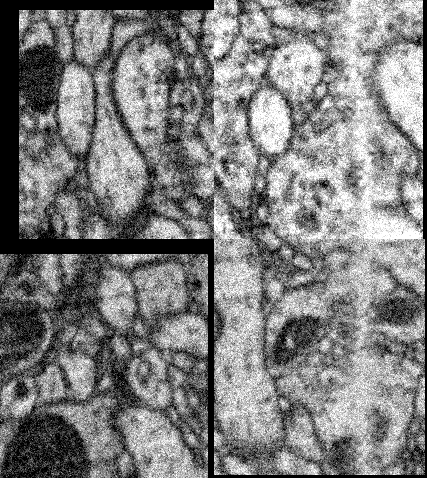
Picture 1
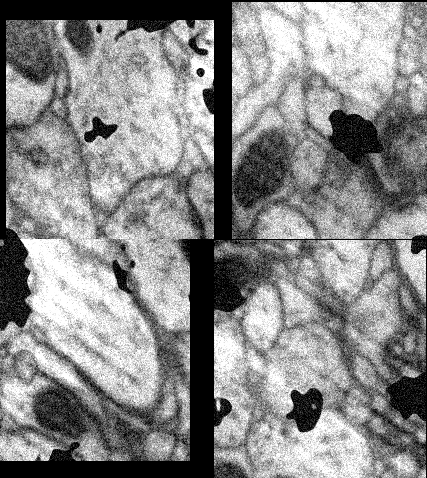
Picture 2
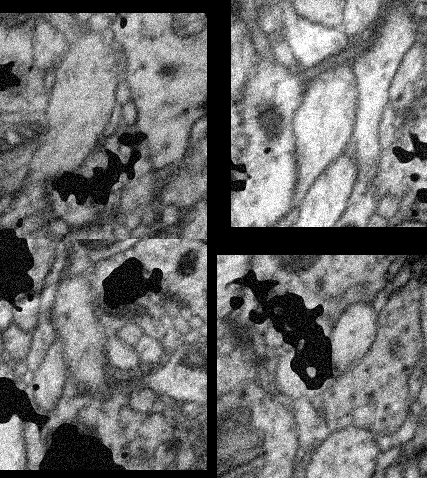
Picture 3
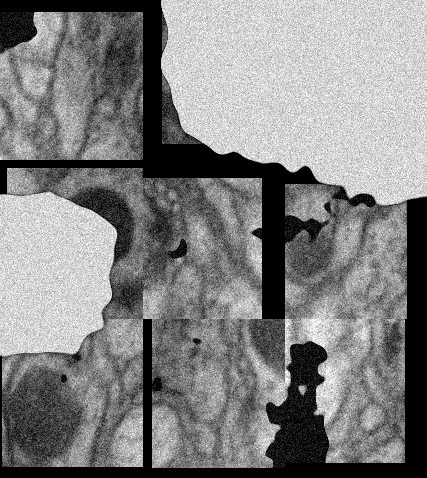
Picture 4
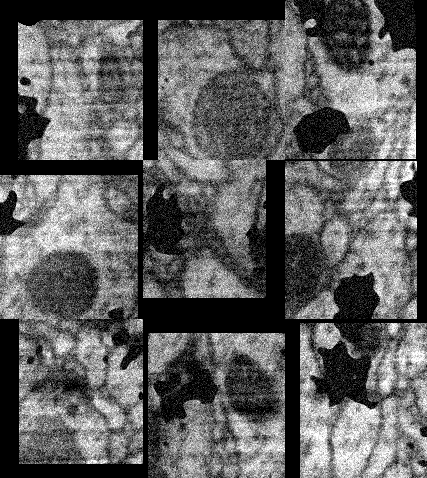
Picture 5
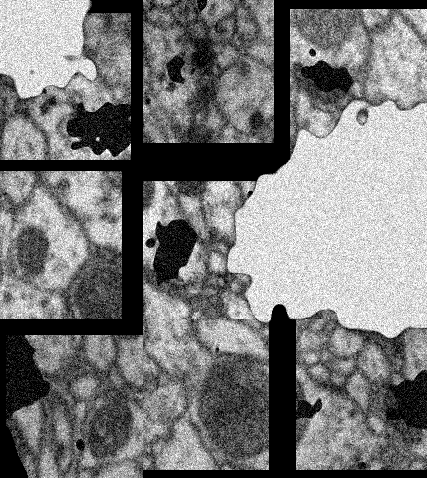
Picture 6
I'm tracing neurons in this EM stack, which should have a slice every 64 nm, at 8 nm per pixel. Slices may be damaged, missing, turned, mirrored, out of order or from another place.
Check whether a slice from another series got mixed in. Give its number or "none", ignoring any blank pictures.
2

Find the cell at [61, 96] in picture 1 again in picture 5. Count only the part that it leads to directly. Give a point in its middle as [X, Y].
[356, 431]

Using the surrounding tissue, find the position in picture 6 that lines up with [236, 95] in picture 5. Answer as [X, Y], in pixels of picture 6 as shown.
[245, 429]

